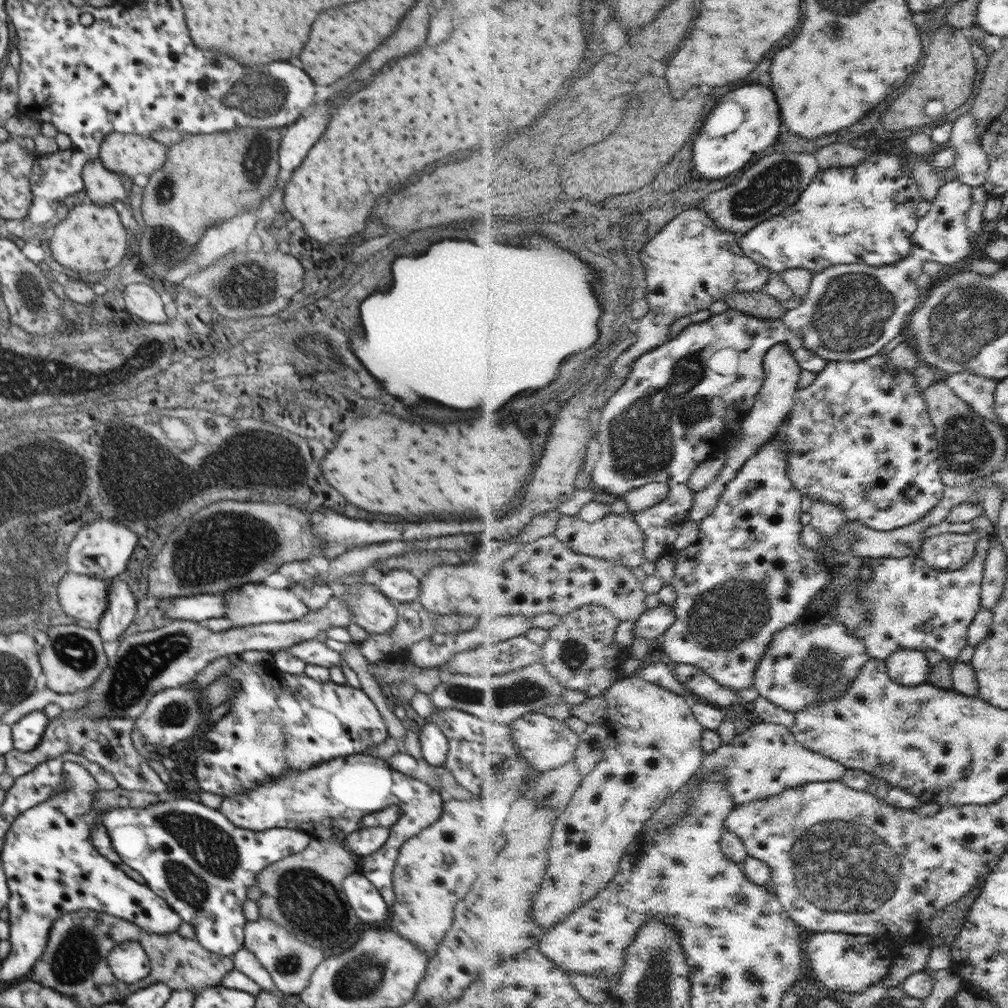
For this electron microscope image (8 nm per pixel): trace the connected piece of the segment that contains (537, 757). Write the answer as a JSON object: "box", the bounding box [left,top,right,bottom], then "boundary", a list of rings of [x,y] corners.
{"box":[513,713,582,771],"boundary":[[[528,713],[513,725],[514,739],[520,745],[531,765],[540,771],[566,767],[577,759],[578,746],[582,735],[570,728],[570,722],[558,720],[544,713]]]}

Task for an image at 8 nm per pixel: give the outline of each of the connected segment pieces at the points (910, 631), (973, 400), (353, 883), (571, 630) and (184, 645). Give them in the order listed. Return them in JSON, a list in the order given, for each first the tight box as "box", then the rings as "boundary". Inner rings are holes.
[{"box":[818,532,990,661],"boundary":[[[980,532],[977,554],[970,563],[955,571],[932,568],[921,556],[886,557],[883,560],[874,560],[872,557],[858,555],[854,551],[838,551],[836,548],[824,545],[818,551],[824,552],[832,562],[832,581],[840,582],[844,576],[850,578],[848,579],[850,583],[844,587],[844,591],[838,593],[832,611],[828,613],[837,622],[844,624],[853,636],[859,637],[866,644],[868,653],[873,658],[887,661],[894,652],[912,648],[923,652],[932,649],[947,660],[956,660],[960,651],[967,645],[968,628],[982,606],[981,587],[984,585],[985,562],[990,541],[990,535],[987,532]]]},{"box":[947,370,1005,428],"boundary":[[[970,370],[952,373],[947,378],[947,382],[954,392],[957,392],[958,396],[961,396],[970,407],[974,408],[979,416],[1004,428],[1005,425],[994,410],[997,381],[997,378],[980,376]]]},{"box":[344,872,388,924],"boundary":[[[361,872],[349,874],[344,880],[344,892],[360,920],[378,924],[388,917],[388,906],[375,886]]]},{"box":[543,604,630,698],"boundary":[[[600,604],[586,605],[565,615],[561,622],[551,631],[550,637],[543,646],[544,664],[552,676],[568,689],[585,693],[588,698],[606,695],[616,685],[620,674],[626,676],[622,664],[630,655],[628,649],[617,643],[617,631],[621,621]]]},{"box":[68,595,351,720],"boundary":[[[334,595],[330,597],[326,606],[316,610],[316,611],[309,611],[306,618],[291,622],[276,622],[276,623],[266,623],[266,624],[258,624],[258,625],[248,625],[247,627],[233,627],[232,629],[226,630],[224,632],[212,632],[212,630],[208,630],[205,626],[201,626],[199,622],[195,622],[194,620],[173,620],[169,621],[167,626],[162,626],[162,628],[158,628],[155,630],[150,630],[150,632],[128,632],[125,637],[123,637],[120,641],[120,648],[118,648],[118,652],[114,654],[114,656],[109,658],[108,667],[102,672],[98,680],[94,682],[93,686],[90,686],[87,689],[87,702],[80,703],[80,706],[76,708],[76,710],[68,710],[68,711],[75,711],[80,718],[92,718],[92,720],[98,720],[98,718],[138,718],[142,711],[146,708],[149,704],[149,701],[152,699],[152,696],[155,696],[158,692],[164,691],[165,689],[172,689],[177,687],[182,687],[186,684],[192,684],[194,676],[196,673],[202,671],[207,665],[212,663],[214,660],[220,657],[229,657],[229,655],[241,655],[242,653],[249,651],[249,650],[257,650],[257,651],[268,651],[274,653],[277,650],[282,648],[290,648],[299,644],[300,642],[307,641],[310,639],[316,639],[316,636],[322,636],[324,632],[328,631],[330,628],[333,627],[348,627],[351,624],[351,614],[350,609],[348,609],[348,605],[342,601],[342,599],[336,598]]]}]

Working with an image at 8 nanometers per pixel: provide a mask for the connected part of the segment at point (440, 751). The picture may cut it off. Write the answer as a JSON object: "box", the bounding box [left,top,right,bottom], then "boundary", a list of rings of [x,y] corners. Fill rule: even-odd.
{"box":[418,720,449,767],"boundary":[[[427,720],[426,724],[418,729],[418,734],[422,760],[433,767],[444,765],[449,751],[449,740],[442,730],[435,725],[435,722]]]}

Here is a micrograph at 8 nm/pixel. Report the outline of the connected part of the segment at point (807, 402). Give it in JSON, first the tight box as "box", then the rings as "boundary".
{"box":[775,354,946,531],"boundary":[[[877,354],[861,361],[830,361],[826,370],[818,375],[818,379],[810,388],[798,391],[796,406],[792,409],[792,415],[788,415],[788,419],[782,423],[782,427],[778,429],[775,438],[780,438],[784,442],[784,446],[790,450],[788,462],[790,462],[790,476],[794,485],[802,490],[804,496],[808,496],[814,502],[824,500],[825,502],[832,502],[836,506],[842,506],[842,510],[846,512],[849,522],[860,520],[866,526],[871,526],[878,530],[889,531],[902,528],[925,519],[926,515],[944,498],[946,484],[939,473],[938,443],[934,423],[930,422],[929,407],[926,404],[925,393],[920,389],[918,378],[916,378],[914,371],[898,368],[890,354]]]}

